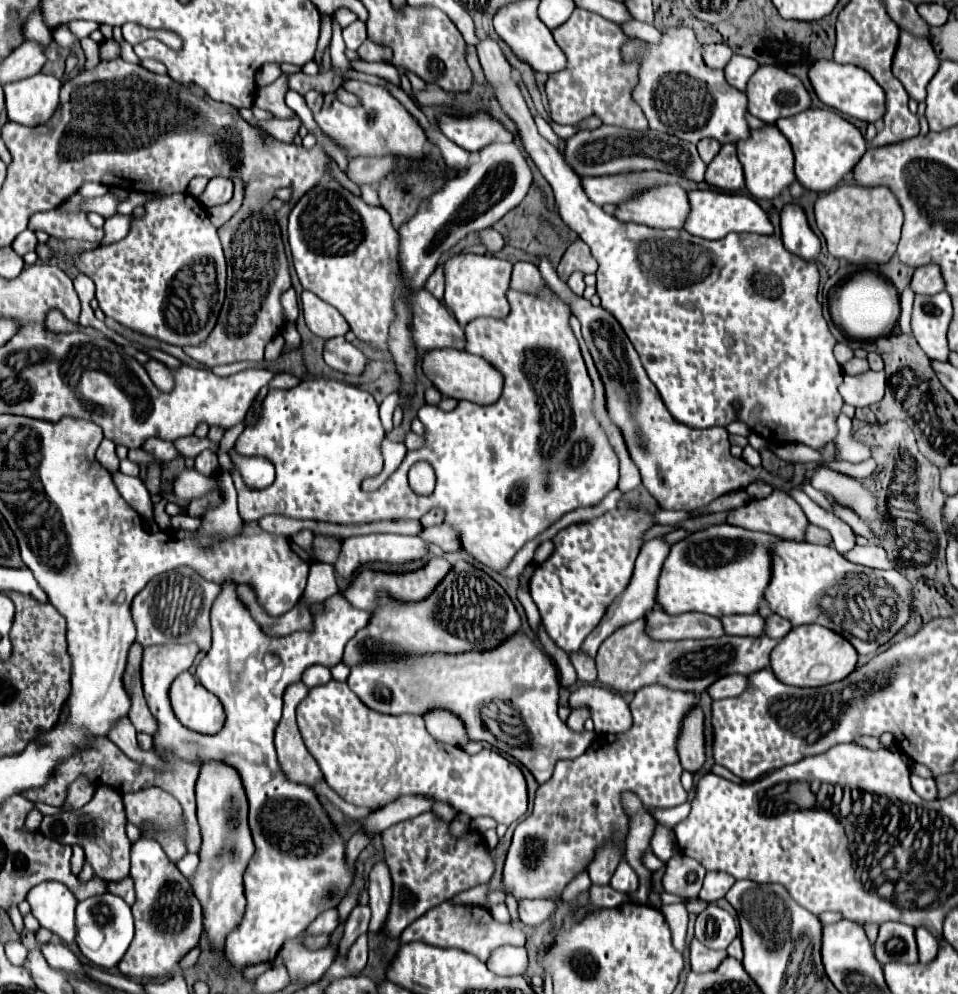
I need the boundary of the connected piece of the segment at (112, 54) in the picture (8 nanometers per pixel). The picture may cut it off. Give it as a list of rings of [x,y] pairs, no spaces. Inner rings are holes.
[[[113,40],[101,42],[101,60],[113,60],[119,56],[119,46]]]

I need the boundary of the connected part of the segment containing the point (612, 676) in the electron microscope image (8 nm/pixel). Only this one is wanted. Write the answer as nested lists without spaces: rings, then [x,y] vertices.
[[[643,620],[627,624],[613,632],[599,648],[597,662],[597,682],[613,688],[619,694],[637,692],[647,684],[663,684],[671,690],[697,692],[707,690],[715,680],[727,674],[753,674],[757,670],[769,668],[769,654],[777,646],[773,638],[741,638],[741,636],[721,636],[709,640],[669,640],[655,642],[643,632]]]

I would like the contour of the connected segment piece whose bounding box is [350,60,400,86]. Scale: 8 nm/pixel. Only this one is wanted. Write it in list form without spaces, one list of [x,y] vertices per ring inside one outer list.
[[[363,60],[350,62],[351,67],[360,72],[381,77],[388,82],[400,86],[400,75],[398,69],[384,62],[366,62]]]

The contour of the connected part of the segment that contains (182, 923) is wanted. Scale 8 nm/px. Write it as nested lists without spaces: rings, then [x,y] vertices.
[[[141,836],[137,842],[131,844],[131,878],[135,882],[137,900],[133,904],[133,918],[135,918],[135,938],[131,948],[127,948],[123,960],[117,964],[121,974],[127,978],[165,978],[177,968],[179,960],[197,946],[203,924],[201,924],[201,904],[195,898],[189,880],[177,870],[177,866],[167,858],[163,848],[157,840]]]

